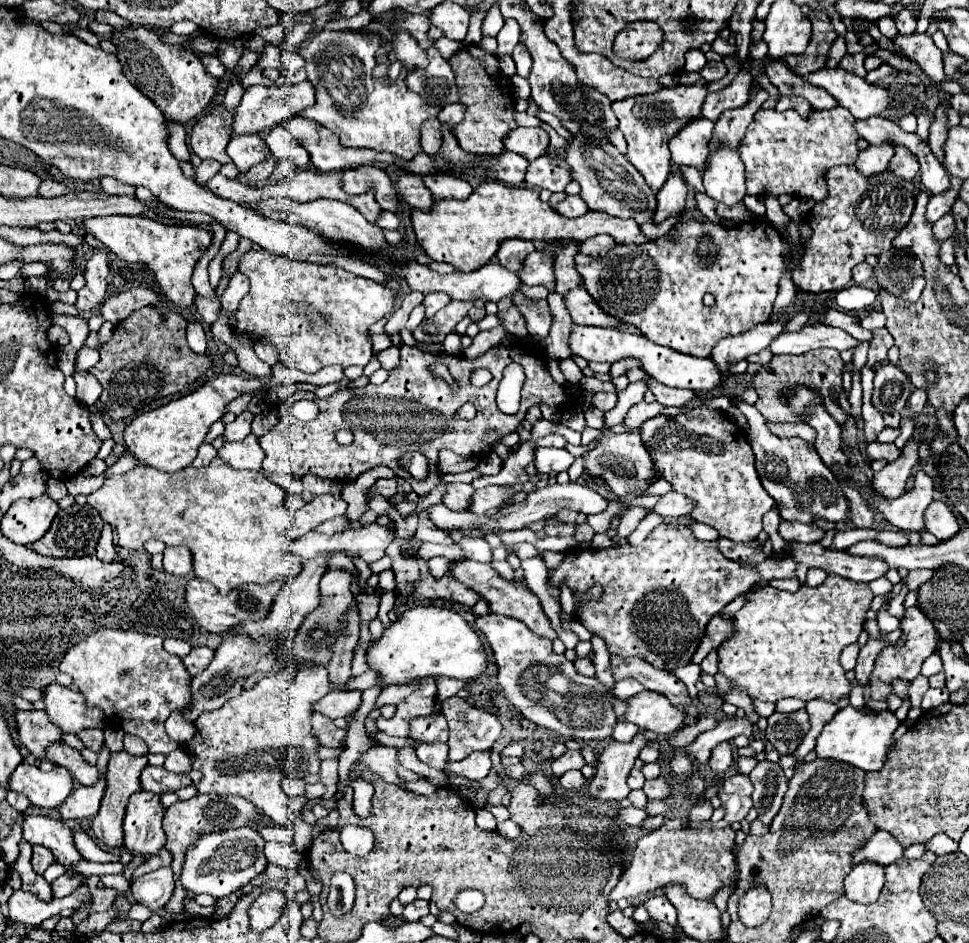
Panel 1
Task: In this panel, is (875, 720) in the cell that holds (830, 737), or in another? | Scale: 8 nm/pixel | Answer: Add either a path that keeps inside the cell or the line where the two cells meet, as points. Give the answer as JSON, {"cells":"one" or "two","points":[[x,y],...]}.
{"cells":"one","points":[[852,726]]}

